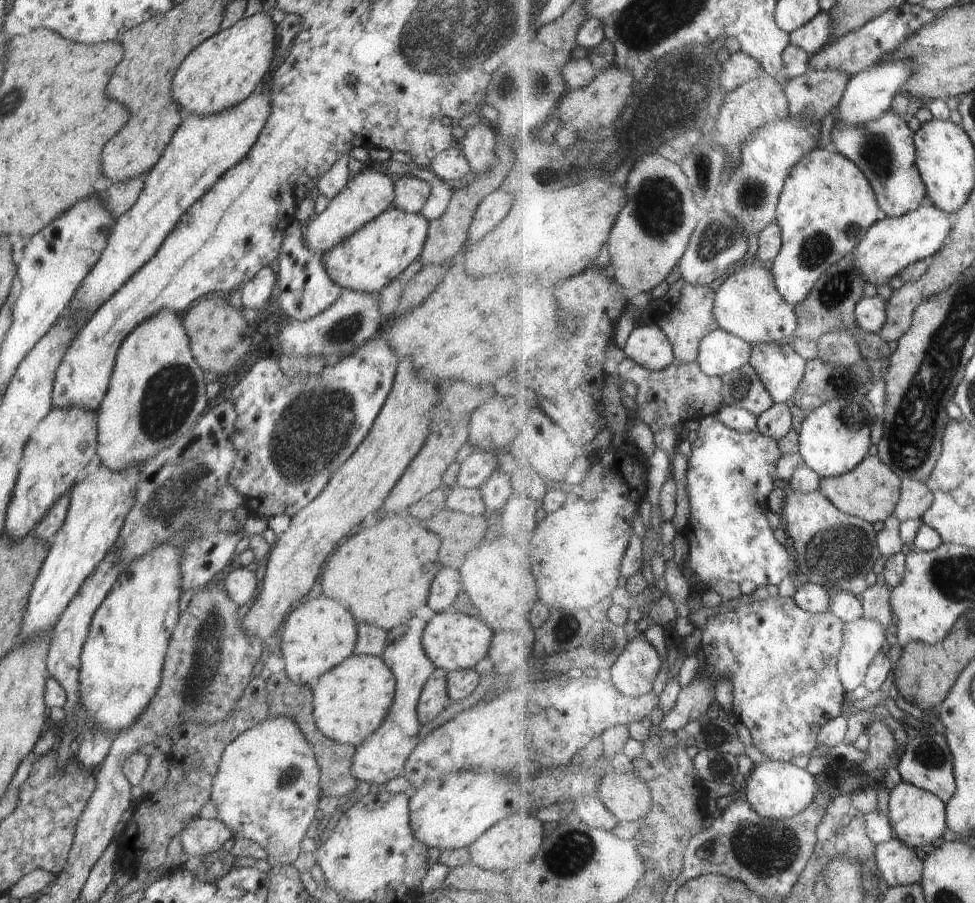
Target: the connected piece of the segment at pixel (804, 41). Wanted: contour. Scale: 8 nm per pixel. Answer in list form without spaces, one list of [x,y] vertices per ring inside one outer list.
[[[822,12],[811,23],[791,33],[791,38],[792,43],[804,48],[811,56],[819,54],[835,40],[832,12]]]

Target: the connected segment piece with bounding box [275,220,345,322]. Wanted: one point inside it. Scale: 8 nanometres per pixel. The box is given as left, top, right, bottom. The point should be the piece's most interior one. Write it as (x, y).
(304, 290)

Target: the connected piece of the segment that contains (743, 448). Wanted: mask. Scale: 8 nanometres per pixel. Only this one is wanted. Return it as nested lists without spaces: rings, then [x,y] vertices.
[[[718,415],[701,419],[698,438],[694,442],[695,448],[690,456],[690,470],[688,474],[688,490],[692,501],[692,522],[684,535],[690,544],[688,564],[701,581],[702,588],[725,585],[728,582],[737,584],[753,580],[760,586],[776,584],[776,588],[788,577],[793,578],[792,556],[788,548],[776,538],[775,529],[770,526],[766,515],[770,511],[768,504],[770,494],[781,485],[776,473],[778,461],[784,456],[778,446],[778,440],[766,436],[758,429],[750,433],[741,433],[722,420]]]

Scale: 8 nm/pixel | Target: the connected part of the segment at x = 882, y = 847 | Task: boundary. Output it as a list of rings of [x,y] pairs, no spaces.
[[[900,839],[877,845],[880,872],[892,887],[923,884],[925,861]]]

